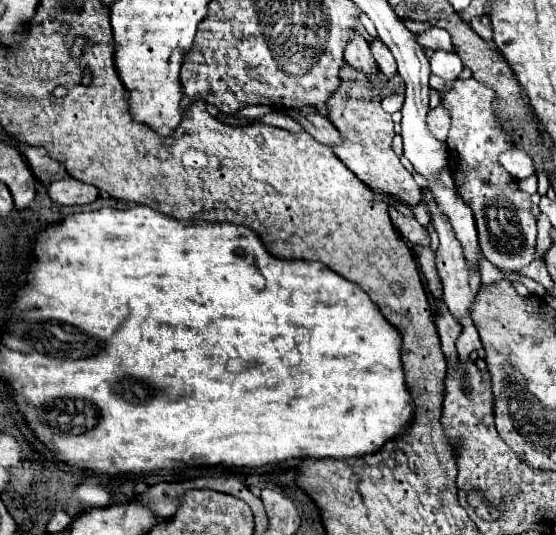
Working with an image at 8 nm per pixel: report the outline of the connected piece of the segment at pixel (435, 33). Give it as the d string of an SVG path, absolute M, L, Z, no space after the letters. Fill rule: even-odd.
M432 28L426 30L422 34L416 34L416 40L430 50L446 50L446 52L454 52L454 44L450 40L450 34L442 28Z

